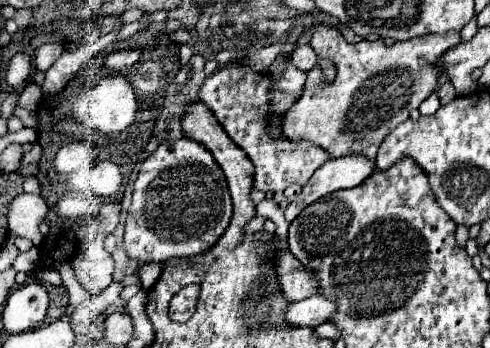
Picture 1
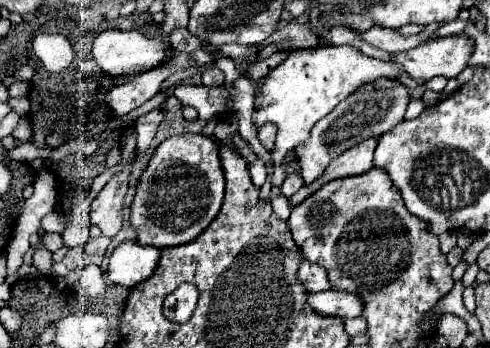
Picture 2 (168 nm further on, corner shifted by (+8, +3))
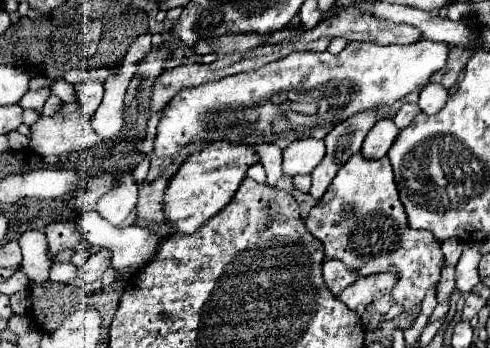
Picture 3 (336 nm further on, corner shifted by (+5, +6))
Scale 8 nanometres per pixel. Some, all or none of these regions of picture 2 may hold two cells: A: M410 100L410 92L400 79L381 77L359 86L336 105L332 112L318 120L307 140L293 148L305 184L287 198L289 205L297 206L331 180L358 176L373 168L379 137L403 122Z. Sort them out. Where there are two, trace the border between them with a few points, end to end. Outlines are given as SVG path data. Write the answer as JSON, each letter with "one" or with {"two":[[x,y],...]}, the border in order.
{"A":{"two":[[378,137],[364,139],[340,152],[327,164],[323,172],[316,179],[305,183]]}}

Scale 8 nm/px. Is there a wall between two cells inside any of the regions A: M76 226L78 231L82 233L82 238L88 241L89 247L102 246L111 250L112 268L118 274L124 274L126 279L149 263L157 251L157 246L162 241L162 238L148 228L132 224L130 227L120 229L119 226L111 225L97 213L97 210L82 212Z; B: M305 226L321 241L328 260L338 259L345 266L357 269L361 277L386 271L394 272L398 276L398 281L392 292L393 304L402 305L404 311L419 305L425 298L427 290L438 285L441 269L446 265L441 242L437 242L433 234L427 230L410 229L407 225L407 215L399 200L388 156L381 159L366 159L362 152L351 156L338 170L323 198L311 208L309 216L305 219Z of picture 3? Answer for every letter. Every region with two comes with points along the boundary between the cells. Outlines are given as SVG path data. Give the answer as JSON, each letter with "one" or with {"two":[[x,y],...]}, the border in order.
{"A":"one","B":"one"}

